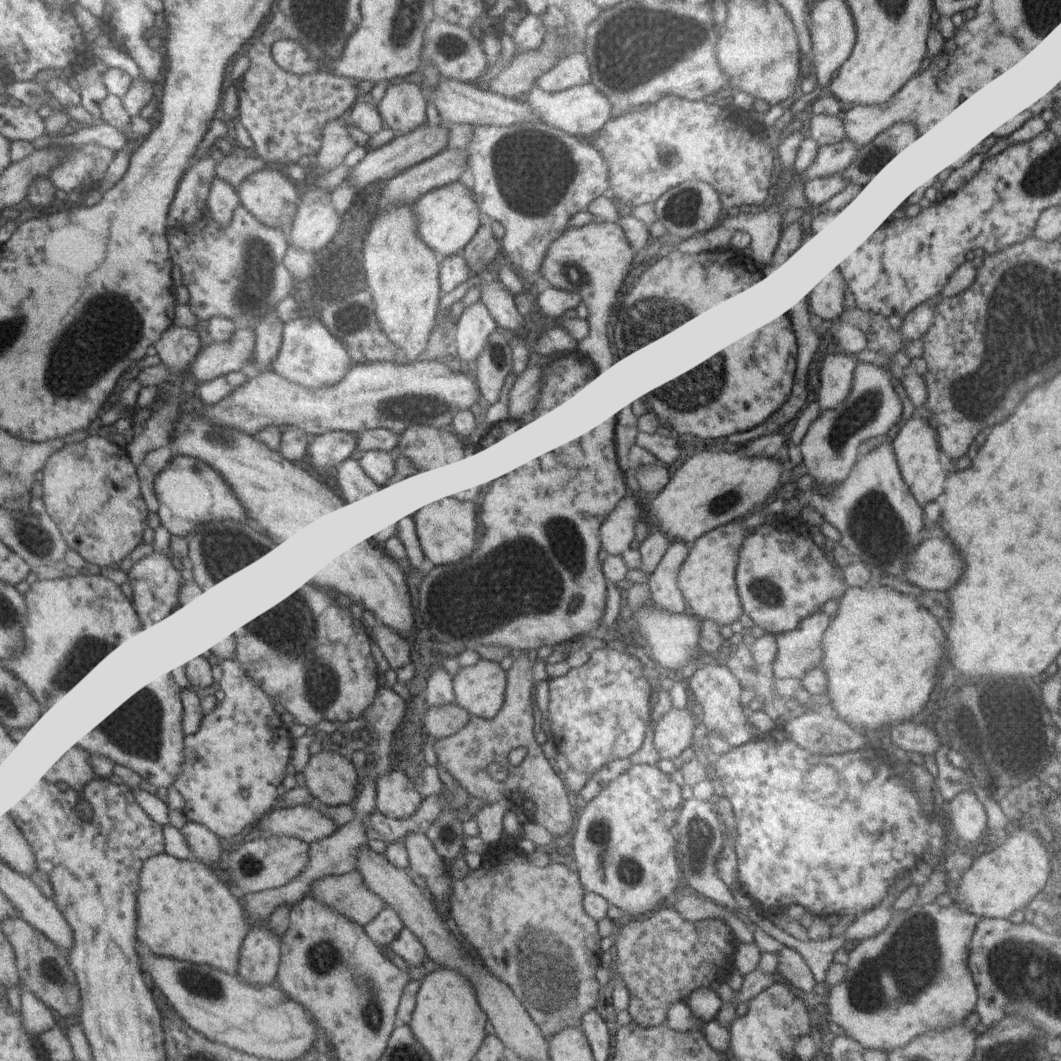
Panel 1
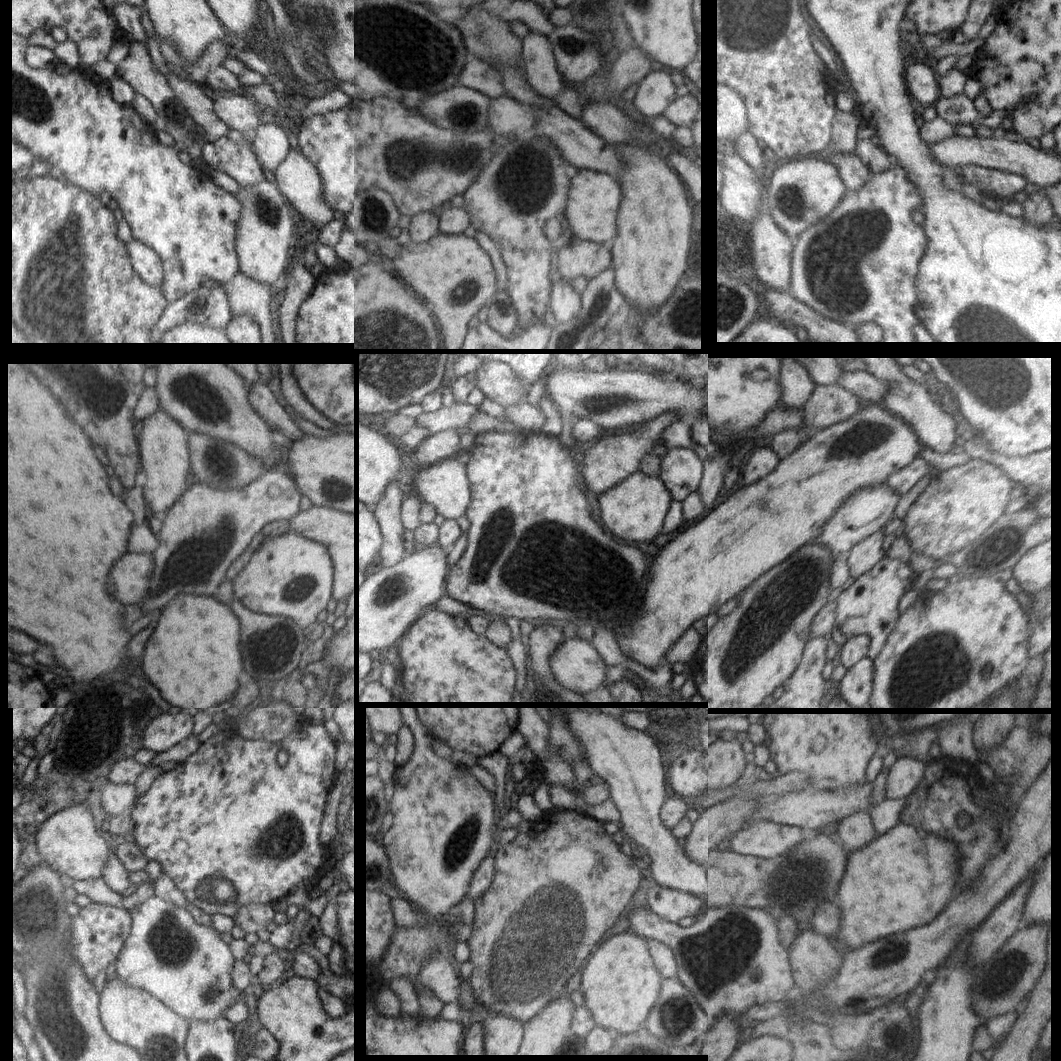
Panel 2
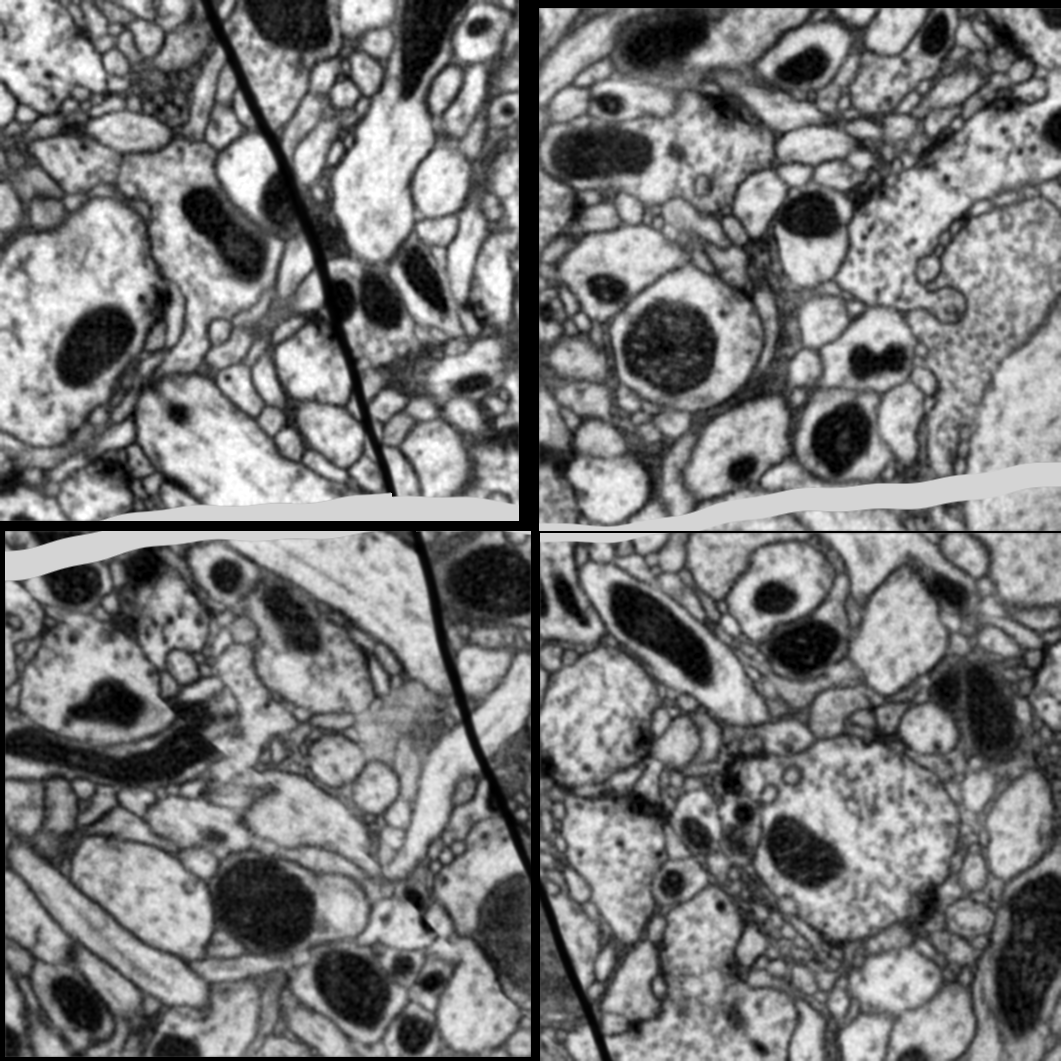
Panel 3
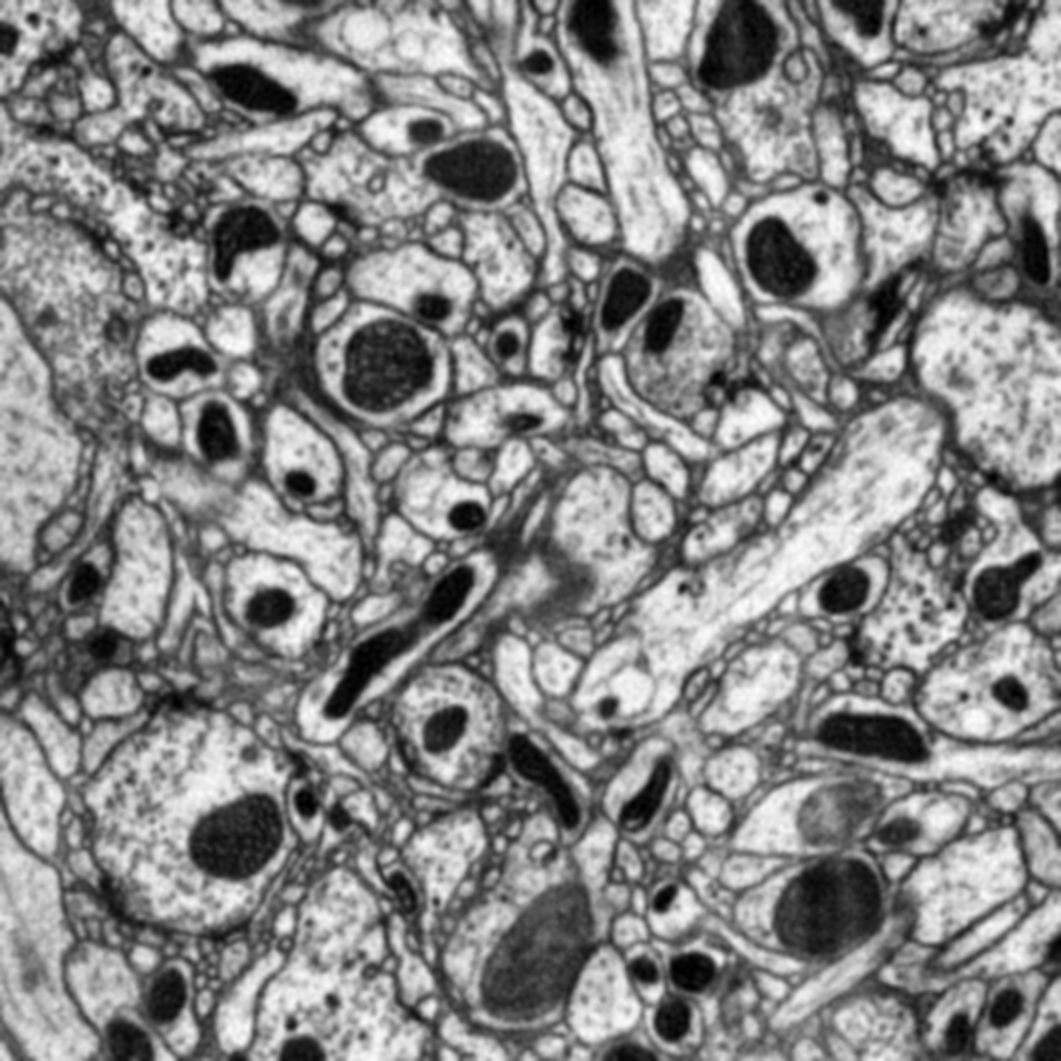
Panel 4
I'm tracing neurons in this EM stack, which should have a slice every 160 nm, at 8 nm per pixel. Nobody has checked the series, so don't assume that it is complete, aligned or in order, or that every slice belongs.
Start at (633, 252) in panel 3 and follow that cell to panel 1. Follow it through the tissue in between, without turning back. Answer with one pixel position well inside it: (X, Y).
(595, 260)

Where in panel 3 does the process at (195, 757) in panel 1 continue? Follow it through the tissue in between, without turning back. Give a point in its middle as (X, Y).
(261, 719)

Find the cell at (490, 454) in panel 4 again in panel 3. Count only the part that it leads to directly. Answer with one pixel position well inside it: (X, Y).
(593, 438)

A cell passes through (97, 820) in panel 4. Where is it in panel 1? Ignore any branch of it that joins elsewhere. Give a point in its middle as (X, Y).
(792, 850)

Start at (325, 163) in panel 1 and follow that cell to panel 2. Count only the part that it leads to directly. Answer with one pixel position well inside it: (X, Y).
(727, 119)

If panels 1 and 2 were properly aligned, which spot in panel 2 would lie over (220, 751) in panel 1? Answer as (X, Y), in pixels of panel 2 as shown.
(827, 729)

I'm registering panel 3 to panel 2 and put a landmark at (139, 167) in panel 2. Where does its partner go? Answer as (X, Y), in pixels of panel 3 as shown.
(934, 194)

